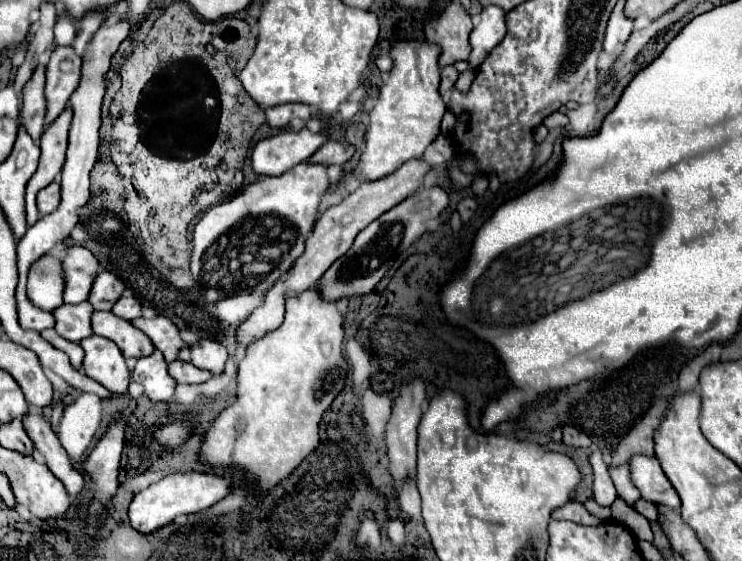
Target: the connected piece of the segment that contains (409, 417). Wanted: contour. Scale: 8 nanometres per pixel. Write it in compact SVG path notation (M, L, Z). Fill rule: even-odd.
M414 378L400 388L392 404L392 414L386 426L386 446L388 446L388 458L390 458L390 472L396 480L396 492L402 490L402 484L406 478L416 474L416 438L418 438L418 422L422 416L424 400L426 400L426 386L422 378Z

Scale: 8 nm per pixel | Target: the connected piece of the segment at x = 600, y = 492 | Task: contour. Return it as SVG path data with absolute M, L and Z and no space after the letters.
M598 448L592 450L590 464L594 468L594 500L600 506L610 506L616 500L616 488L608 474L608 464L602 460L602 452Z

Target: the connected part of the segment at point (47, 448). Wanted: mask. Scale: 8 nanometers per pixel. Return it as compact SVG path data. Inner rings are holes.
M28 414L24 426L26 426L26 432L30 434L32 442L36 444L36 450L46 460L46 466L52 470L52 474L62 480L62 484L66 486L70 496L78 496L84 488L84 476L70 462L60 440L52 432L50 422L40 414Z

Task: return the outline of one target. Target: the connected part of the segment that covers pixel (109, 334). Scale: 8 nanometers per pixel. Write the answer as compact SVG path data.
M94 312L92 316L94 334L116 342L124 358L142 358L154 352L154 344L146 334L134 328L128 320L118 318L114 312Z

